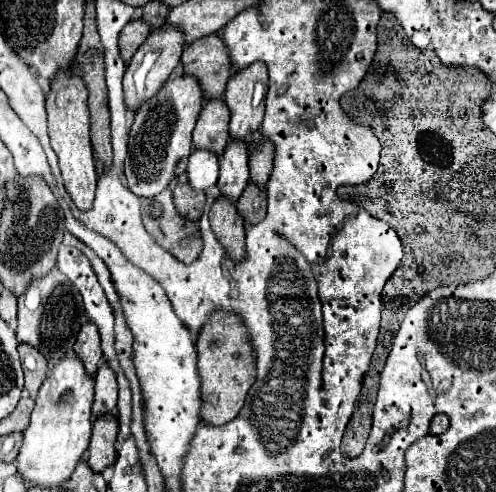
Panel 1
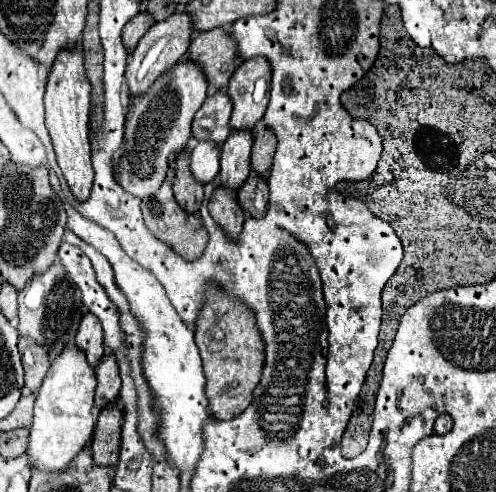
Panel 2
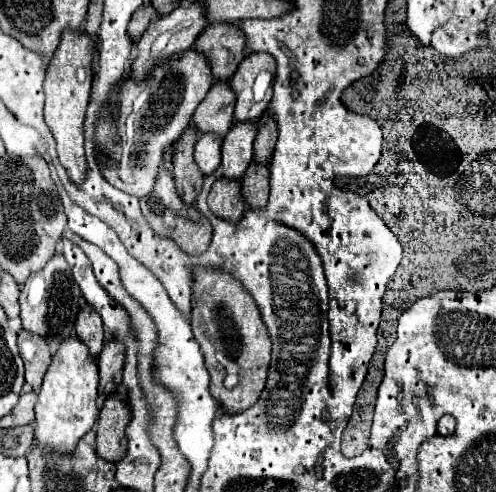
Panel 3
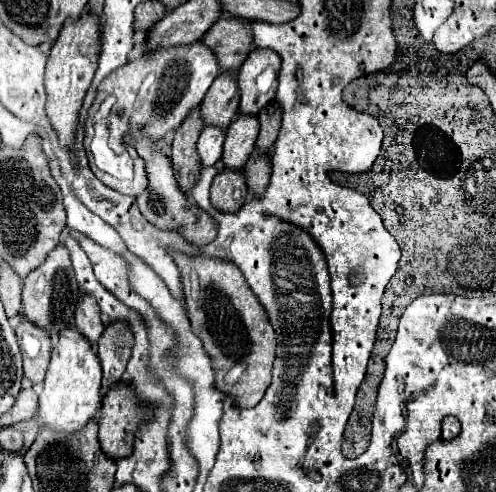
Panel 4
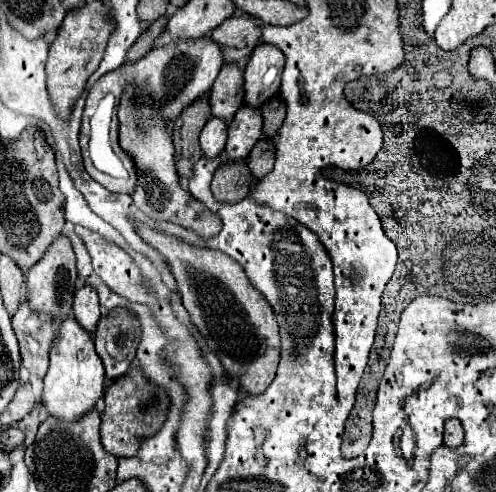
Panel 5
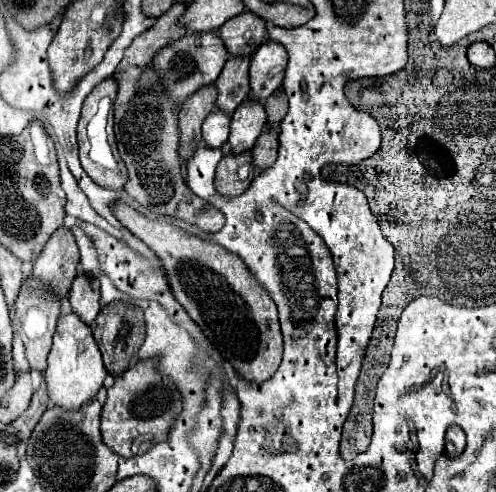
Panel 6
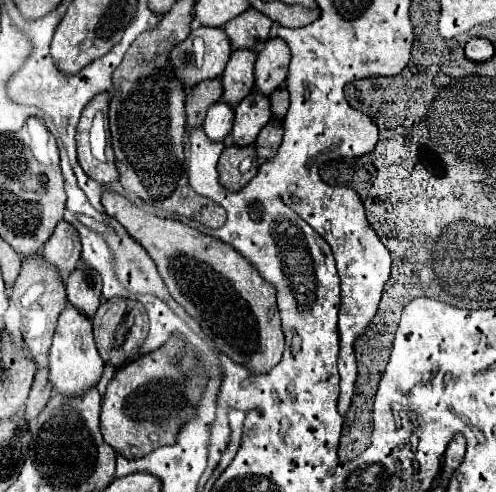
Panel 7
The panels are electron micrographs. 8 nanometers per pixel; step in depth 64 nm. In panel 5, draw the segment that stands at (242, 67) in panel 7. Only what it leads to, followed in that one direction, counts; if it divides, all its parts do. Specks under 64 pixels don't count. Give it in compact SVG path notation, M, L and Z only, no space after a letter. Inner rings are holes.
M224 64L214 86L210 90L210 116L232 120L234 114L240 110L244 98L244 80L242 80L242 66L240 64Z

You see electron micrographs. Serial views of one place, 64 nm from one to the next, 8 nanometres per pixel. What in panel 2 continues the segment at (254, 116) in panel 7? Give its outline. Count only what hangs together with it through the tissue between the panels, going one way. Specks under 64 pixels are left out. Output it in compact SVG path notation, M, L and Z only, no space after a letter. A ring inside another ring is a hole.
M232 132L220 148L220 186L240 190L250 174L250 132Z

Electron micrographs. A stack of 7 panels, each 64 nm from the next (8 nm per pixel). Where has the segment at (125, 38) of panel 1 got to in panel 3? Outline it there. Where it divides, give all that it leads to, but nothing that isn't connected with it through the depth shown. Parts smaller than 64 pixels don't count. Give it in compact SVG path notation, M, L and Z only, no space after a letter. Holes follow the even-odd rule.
M142 6L142 8L138 8L138 10L134 12L130 24L128 24L128 36L130 36L130 40L132 40L132 42L140 40L140 36L142 36L144 30L150 26L150 22L154 22L154 20L158 20L158 18L160 18L160 16L158 16L158 12L156 12L152 6Z

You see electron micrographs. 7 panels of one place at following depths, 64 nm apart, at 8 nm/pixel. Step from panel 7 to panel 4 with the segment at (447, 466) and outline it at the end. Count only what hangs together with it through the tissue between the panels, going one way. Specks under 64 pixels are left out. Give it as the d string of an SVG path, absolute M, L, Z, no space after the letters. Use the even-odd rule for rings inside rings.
M446 416L446 418L442 420L442 438L444 438L444 440L452 440L454 436L458 436L458 432L460 432L458 420L456 420L454 416Z

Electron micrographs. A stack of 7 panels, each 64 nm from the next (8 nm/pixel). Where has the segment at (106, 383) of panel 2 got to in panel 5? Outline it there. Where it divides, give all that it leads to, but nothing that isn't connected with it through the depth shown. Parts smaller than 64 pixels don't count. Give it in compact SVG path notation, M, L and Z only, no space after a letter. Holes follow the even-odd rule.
M114 310L98 322L94 342L106 368L106 380L118 380L134 360L140 342L140 324L128 310Z

